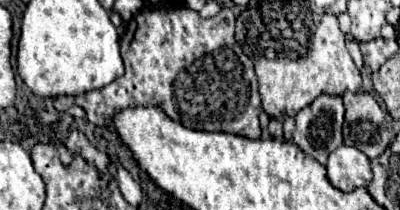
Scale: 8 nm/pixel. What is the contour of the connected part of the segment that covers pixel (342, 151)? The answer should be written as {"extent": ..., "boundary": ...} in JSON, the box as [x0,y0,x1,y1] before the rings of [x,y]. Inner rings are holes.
{"extent":[328,147,372,191],"boundary":[[[338,147],[328,159],[328,179],[340,191],[354,191],[372,181],[370,159],[356,147]]]}

